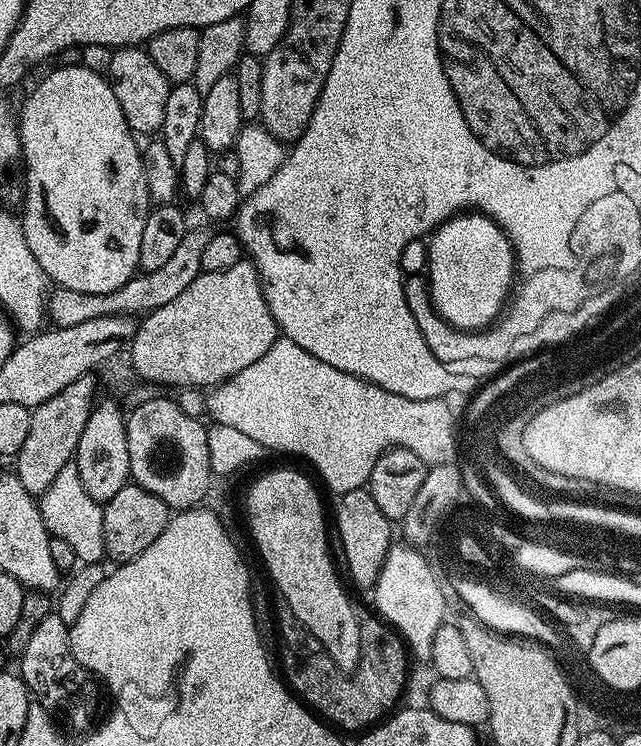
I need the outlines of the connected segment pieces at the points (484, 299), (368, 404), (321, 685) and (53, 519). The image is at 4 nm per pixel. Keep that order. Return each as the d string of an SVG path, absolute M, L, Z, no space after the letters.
M463 212L440 224L428 242L426 287L432 308L460 331L481 331L503 311L515 278L515 252L503 230L483 213Z
M277 338L274 346L270 346L270 350L266 350L266 354L262 354L262 358L258 358L258 362L246 366L246 370L238 370L238 374L234 374L228 380L215 385L205 395L204 406L207 415L222 426L231 426L234 430L247 434L249 438L254 438L254 442L258 442L266 450L272 448L276 452L289 452L292 456L301 456L304 460L309 460L316 467L318 475L324 479L324 484L333 494L349 492L350 490L358 490L365 487L370 478L370 474L374 470L374 462L378 462L378 458L383 452L387 452L390 448L405 448L410 450L410 454L418 454L418 458L422 458L425 466L435 466L437 464L447 464L455 461L456 456L456 427L462 424L462 402L456 396L448 396L441 394L433 400L411 400L410 398L402 398L398 394L390 394L386 390L382 390L378 386L374 386L370 382L366 382L362 378L358 378L354 374L346 374L342 370L334 370L334 366L330 366L326 362L322 362L318 358L314 358L312 352L302 350L302 346L298 346L294 342L283 338Z
M360 616L360 665L351 675L337 672L330 657L323 654L301 659L286 675L287 687L337 729L364 730L383 721L397 707L396 699L408 680L410 656L403 639L383 619L372 616Z
M70 463L62 466L62 470L46 486L46 490L38 497L42 522L48 528L49 537L62 538L74 549L77 561L83 564L96 564L105 559L104 543L102 542L102 504L90 498L86 489L79 481L78 466Z

